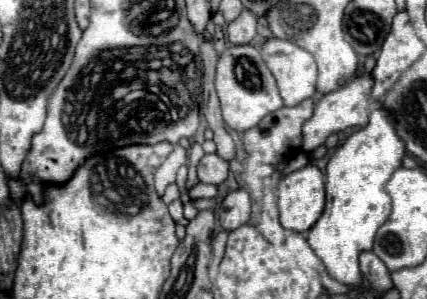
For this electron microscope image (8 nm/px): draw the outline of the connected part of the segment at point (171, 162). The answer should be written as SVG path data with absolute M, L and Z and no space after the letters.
M174 146L172 154L164 160L164 164L162 164L162 166L156 170L156 174L154 174L158 194L164 194L164 188L166 188L168 184L174 184L176 172L178 172L178 168L180 168L182 164L186 164L186 150L184 150L182 146Z

